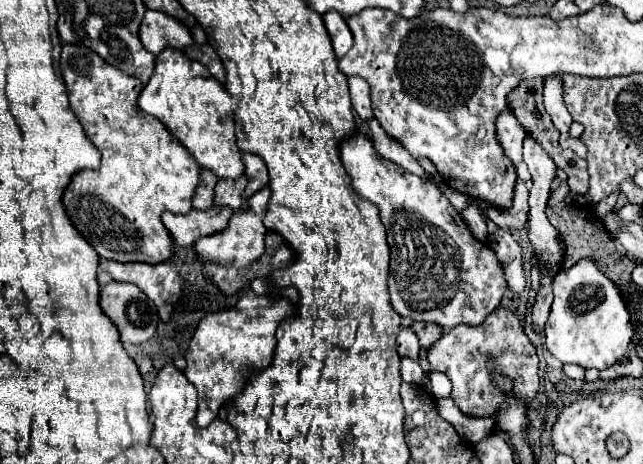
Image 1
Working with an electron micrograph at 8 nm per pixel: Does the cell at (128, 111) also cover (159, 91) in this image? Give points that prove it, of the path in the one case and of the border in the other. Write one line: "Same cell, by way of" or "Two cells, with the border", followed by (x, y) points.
Two cells, with the border (144, 86), (138, 98), (138, 106), (145, 113), (156, 117), (156, 120), (163, 123), (167, 131), (183, 145), (196, 163)

